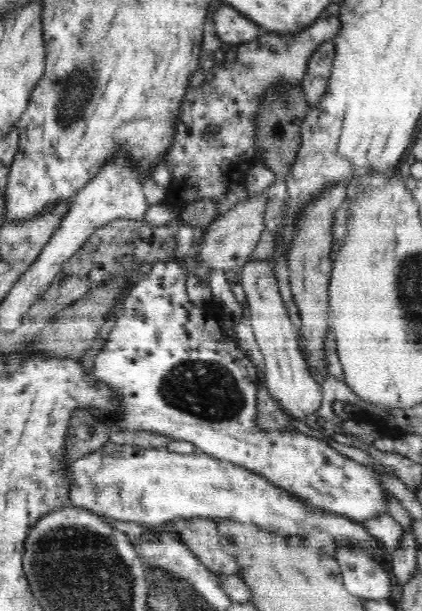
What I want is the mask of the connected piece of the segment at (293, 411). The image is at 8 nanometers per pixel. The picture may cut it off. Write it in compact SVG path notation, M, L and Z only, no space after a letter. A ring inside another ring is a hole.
M247 261L238 274L251 312L249 324L265 359L266 385L270 395L278 401L286 415L305 423L307 415L315 413L320 407L322 388L318 381L309 376L309 367L301 354L296 329L291 325L288 309L277 287L273 266L266 261Z

